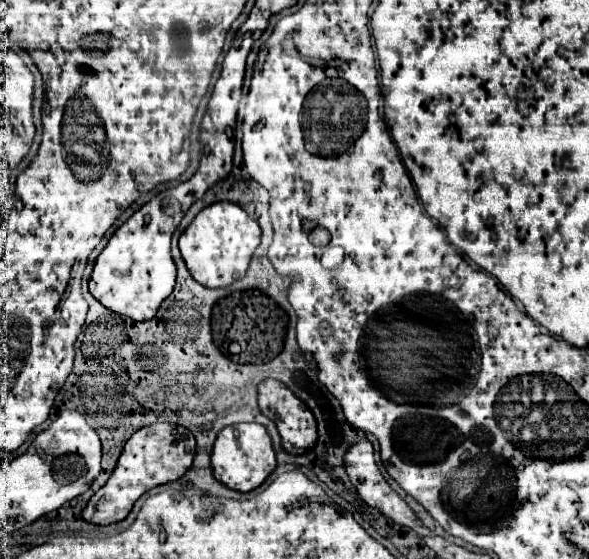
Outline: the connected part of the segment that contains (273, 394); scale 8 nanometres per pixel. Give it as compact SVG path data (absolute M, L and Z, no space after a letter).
M277 379L261 381L257 391L259 391L259 409L265 417L275 421L279 435L283 439L283 449L295 455L311 449L317 441L317 423L309 407L305 407L305 403L301 403L301 399L297 399L297 395L289 387L283 387L283 383Z

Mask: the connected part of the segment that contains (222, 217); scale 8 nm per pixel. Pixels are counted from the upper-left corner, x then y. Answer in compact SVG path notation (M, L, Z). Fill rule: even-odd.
M221 201L205 207L197 213L193 223L179 237L179 249L187 263L193 279L205 287L229 287L235 279L243 277L253 251L261 239L261 229L255 219L251 219L239 205Z

